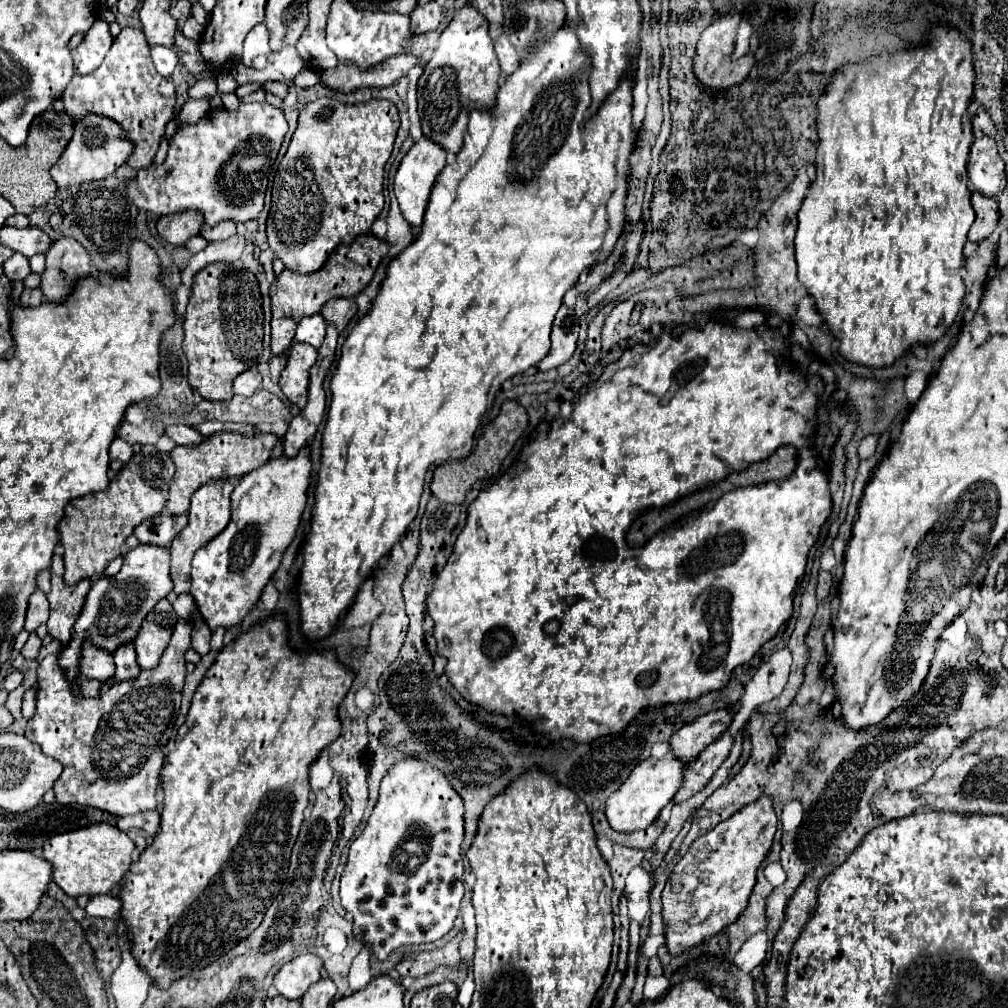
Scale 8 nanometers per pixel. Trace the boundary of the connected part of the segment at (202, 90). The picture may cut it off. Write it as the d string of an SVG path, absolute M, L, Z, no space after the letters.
M206 80L206 82L196 82L190 90L188 90L188 96L192 100L210 100L212 96L218 94L218 88L216 88L216 80Z

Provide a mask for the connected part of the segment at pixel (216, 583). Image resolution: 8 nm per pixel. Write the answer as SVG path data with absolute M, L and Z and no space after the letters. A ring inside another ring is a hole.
M310 448L298 452L296 458L270 458L262 468L240 478L232 492L230 524L192 560L192 590L198 612L210 628L230 628L240 624L248 610L256 604L262 588L276 572L282 554L296 536L300 516L306 508L306 492L310 486L312 458Z

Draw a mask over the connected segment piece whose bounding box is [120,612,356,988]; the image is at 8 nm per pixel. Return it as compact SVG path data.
M272 612L264 620L252 624L244 634L240 634L234 642L224 646L210 670L206 672L204 680L200 682L192 706L188 712L186 722L178 730L176 736L176 750L172 750L166 756L166 766L162 768L162 784L164 784L164 810L162 810L162 830L154 838L152 848L146 848L138 862L130 866L128 874L122 882L122 912L120 918L128 928L130 942L132 942L132 956L140 966L148 970L152 980L156 980L158 988L170 988L170 984L192 970L200 970L208 966L210 962L218 960L222 954L232 950L238 942L242 942L246 936L252 934L256 926L260 926L262 916L266 914L266 908L274 902L274 898L280 892L282 880L288 872L288 860L292 846L298 838L300 824L304 820L304 810L308 808L308 796L310 796L310 766L318 760L320 752L328 748L342 730L342 722L338 716L338 708L344 702L352 680L356 674L338 660L334 650L328 650L324 654L298 654L290 642L288 642L288 626L286 616L282 612Z

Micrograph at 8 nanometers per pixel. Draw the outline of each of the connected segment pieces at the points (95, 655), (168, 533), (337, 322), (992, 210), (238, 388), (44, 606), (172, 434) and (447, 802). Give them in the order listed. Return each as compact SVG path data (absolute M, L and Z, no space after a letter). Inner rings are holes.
M84 644L82 652L84 652L84 660L82 660L82 668L80 668L82 673L80 686L87 679L106 681L114 675L116 666L112 655L104 650L98 650L92 644Z
M160 512L156 518L142 522L134 536L140 540L140 544L152 544L152 546L170 546L172 538L180 534L180 530L186 526L186 514L170 516L166 512Z
M332 298L328 304L324 304L320 314L324 316L326 324L334 324L338 332L344 332L356 314L356 302L354 298Z
M980 192L972 194L972 208L976 212L976 220L968 232L968 240L972 242L980 242L986 236L992 234L992 230L996 228L998 222L998 202L990 196L984 196Z
M248 368L246 372L238 374L234 380L234 392L242 396L252 396L262 384L262 376L256 368Z
M36 590L32 596L30 596L30 604L28 604L28 610L26 610L26 624L24 624L24 630L28 632L34 632L38 626L46 624L48 620L48 600L46 600L46 594L42 590Z
M170 426L168 430L166 430L166 436L168 438L172 438L176 444L180 444L180 446L196 446L196 444L202 444L206 438L200 434L200 432L196 432L194 428L188 428L188 426Z
M404 756L386 772L380 784L380 798L362 834L352 842L348 852L348 864L340 878L340 898L346 912L354 916L354 936L364 946L372 948L372 952L380 960L384 960L394 948L434 942L452 930L460 910L460 900L464 896L464 888L460 882L464 872L460 858L460 844L464 838L462 814L464 802L460 800L460 794L452 788L452 784L448 784L444 772L432 768L432 764L424 764L424 760L418 760L416 756ZM414 826L430 830L430 850L426 852L426 858L416 872L400 874L390 868L390 862L394 860L396 848L402 844L404 838L408 838L408 830L414 830Z

